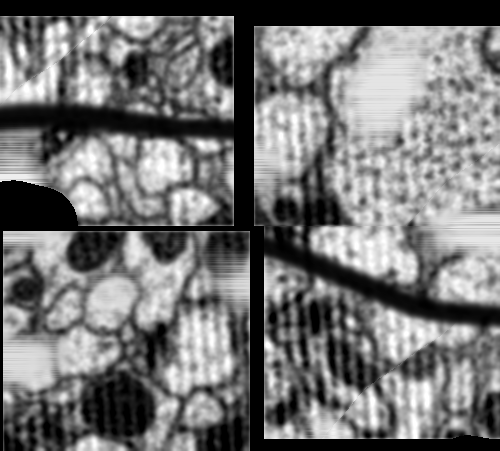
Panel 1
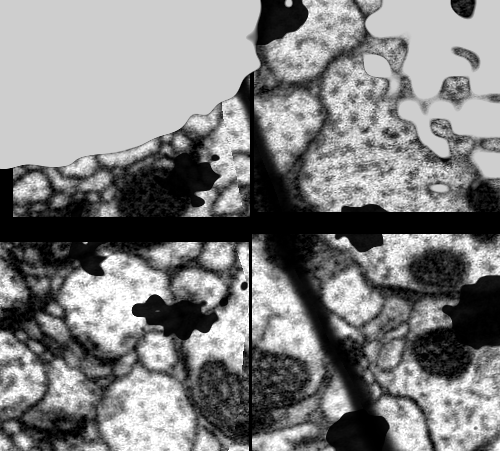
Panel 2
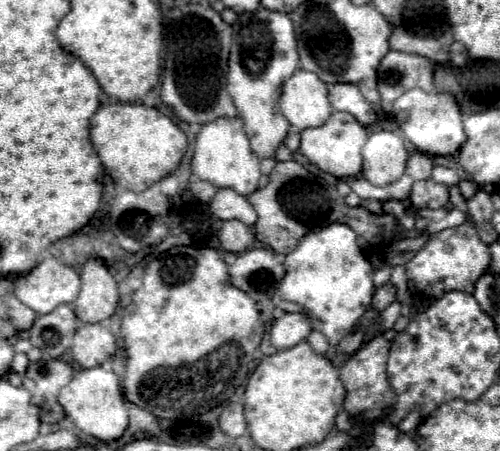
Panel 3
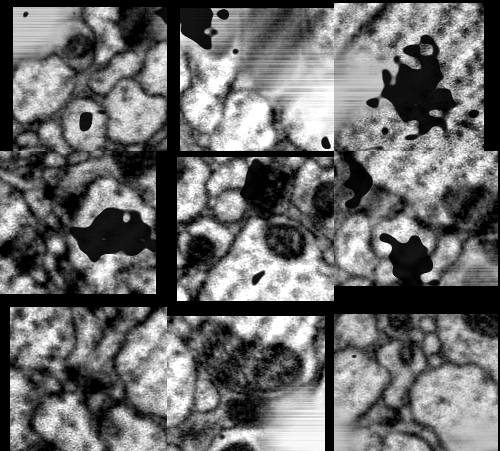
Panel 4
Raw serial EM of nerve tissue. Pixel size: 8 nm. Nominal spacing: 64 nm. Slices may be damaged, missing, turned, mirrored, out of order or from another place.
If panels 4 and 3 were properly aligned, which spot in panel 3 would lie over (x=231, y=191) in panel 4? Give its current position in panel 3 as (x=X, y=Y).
(x=234, y=221)

